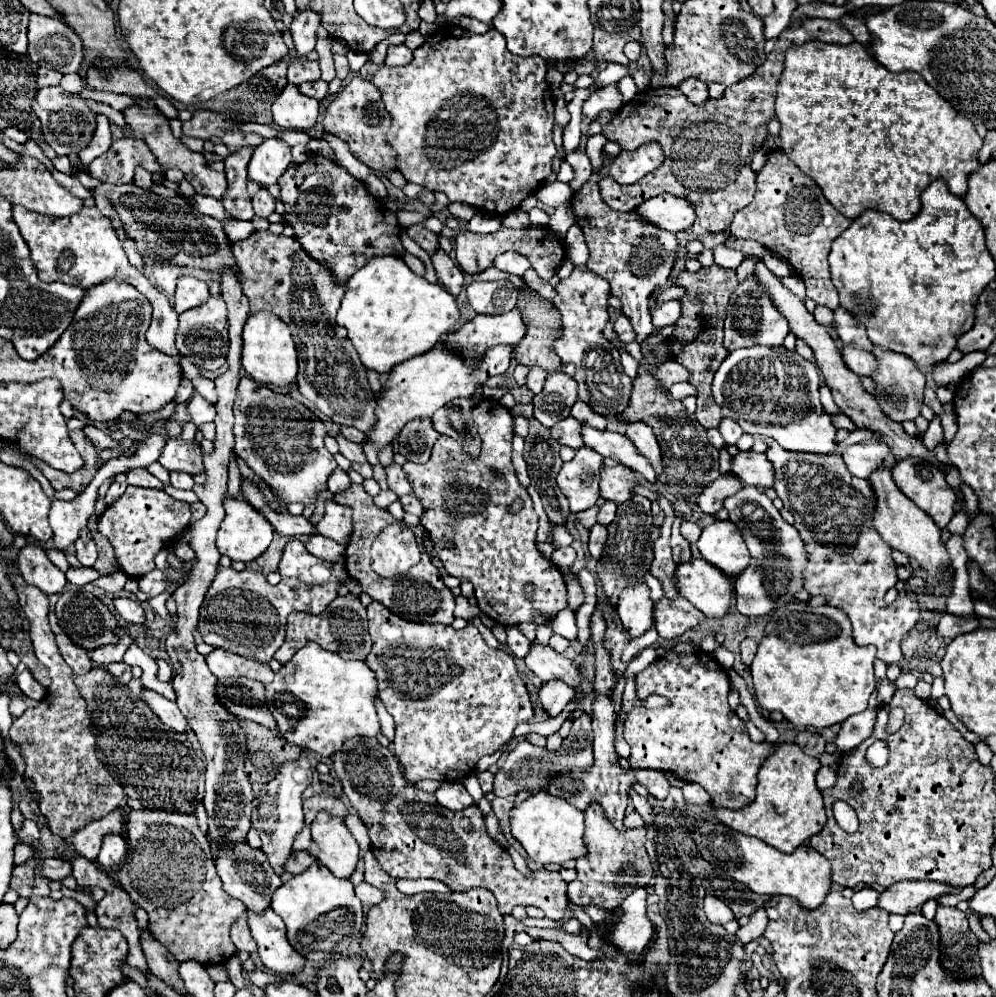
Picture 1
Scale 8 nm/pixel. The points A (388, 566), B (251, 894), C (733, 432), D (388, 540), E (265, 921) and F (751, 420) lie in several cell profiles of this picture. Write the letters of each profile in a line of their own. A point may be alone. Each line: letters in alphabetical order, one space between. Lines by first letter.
A D
B
C
E
F

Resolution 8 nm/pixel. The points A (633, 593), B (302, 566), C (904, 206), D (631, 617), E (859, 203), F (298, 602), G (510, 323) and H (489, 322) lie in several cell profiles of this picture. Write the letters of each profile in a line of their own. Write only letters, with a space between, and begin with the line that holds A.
A D
B
C E
F
G H

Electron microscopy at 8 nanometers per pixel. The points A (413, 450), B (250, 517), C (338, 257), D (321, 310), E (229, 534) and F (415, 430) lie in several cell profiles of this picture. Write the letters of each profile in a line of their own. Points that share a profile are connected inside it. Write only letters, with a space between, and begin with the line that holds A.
A F
B E
C
D

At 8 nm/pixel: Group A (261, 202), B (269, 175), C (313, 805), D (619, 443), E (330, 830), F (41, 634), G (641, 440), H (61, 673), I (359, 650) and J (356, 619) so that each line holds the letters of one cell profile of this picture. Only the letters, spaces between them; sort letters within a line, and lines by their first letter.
A
B
C
D
E
F H
G
I J

